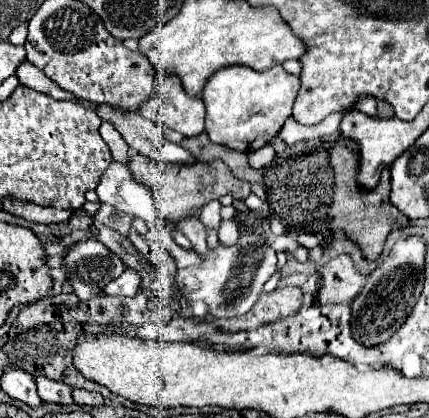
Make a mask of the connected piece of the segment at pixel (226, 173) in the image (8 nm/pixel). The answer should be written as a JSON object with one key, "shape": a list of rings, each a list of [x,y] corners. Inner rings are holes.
{"shape":[[[134,154],[132,162],[130,162],[130,170],[132,170],[134,180],[144,184],[146,188],[150,188],[154,200],[160,202],[160,208],[158,208],[160,224],[166,224],[166,222],[178,224],[186,216],[198,216],[198,212],[200,212],[200,208],[204,208],[204,204],[208,204],[224,194],[230,194],[236,200],[246,200],[250,194],[250,184],[244,180],[238,180],[230,168],[220,160],[214,160],[208,164],[196,162],[192,166],[174,166],[174,164],[160,166],[158,162],[154,162],[142,154]]]}

